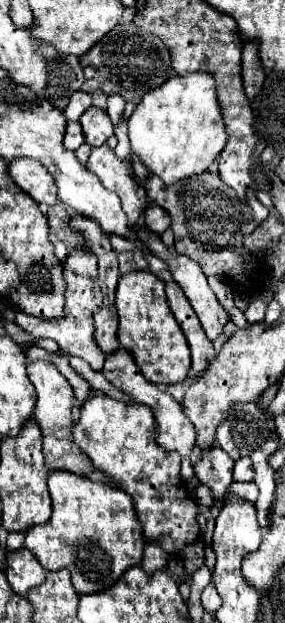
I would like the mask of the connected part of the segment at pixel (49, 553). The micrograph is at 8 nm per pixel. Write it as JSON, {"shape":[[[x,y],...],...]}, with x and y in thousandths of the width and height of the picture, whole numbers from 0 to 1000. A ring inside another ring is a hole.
{"shape":[[[179,758],[165,777],[186,803],[186,828],[172,841],[116,848],[116,854],[88,857],[88,880],[102,880],[130,892],[130,899],[158,915],[193,918],[235,912],[249,918],[249,931],[270,953],[291,957],[389,944],[446,912],[481,909],[495,902],[509,876],[502,848],[460,809],[467,799],[446,790],[425,790],[418,783],[396,783],[361,774],[319,774],[284,764],[242,764],[242,758]]]}

